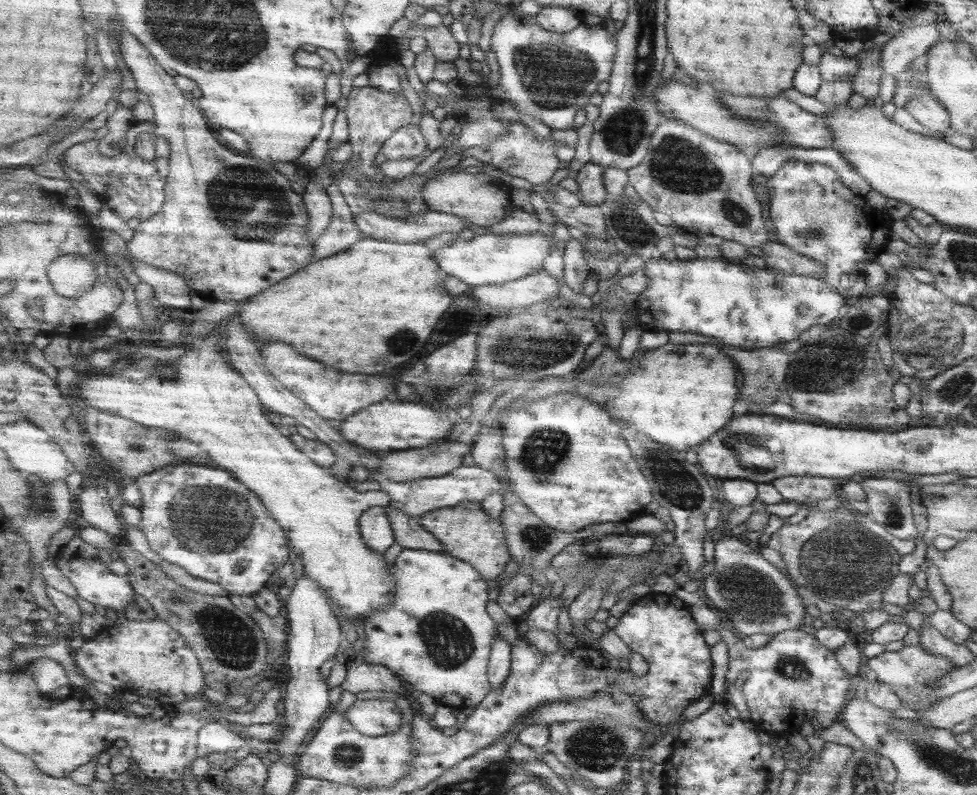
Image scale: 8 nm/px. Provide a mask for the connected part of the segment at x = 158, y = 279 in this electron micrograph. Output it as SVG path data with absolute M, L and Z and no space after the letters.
M133 264L133 272L141 278L141 282L147 282L155 290L161 306L191 310L193 284L189 284L185 276L143 264Z

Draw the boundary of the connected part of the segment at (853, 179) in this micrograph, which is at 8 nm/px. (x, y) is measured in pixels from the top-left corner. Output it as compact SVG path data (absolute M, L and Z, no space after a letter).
M771 146L771 148L763 148L755 152L751 158L751 166L757 172L757 176L771 178L779 170L779 166L783 166L783 162L797 162L797 160L805 160L807 164L829 164L839 176L841 184L859 196L865 196L871 190L867 182L863 182L857 176L857 172L845 162L843 154L831 148L805 148L803 150L803 148Z

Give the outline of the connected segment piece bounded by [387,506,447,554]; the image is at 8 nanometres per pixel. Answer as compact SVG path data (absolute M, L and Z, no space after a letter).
M389 506L387 508L387 518L391 520L391 528L395 532L395 542L405 550L427 550L427 552L439 552L439 554L447 554L441 546L441 542L437 542L437 538L433 538L433 534L429 534L419 520L411 518L407 512Z

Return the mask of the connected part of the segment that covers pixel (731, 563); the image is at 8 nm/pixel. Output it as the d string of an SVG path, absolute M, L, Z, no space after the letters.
M719 536L715 540L715 572L705 580L701 588L707 604L713 604L717 610L725 614L729 620L729 628L739 636L751 634L769 634L771 638L783 630L799 628L799 620L803 618L805 606L797 592L789 586L789 582L761 558L759 552L741 544L739 540L731 540L731 536Z

